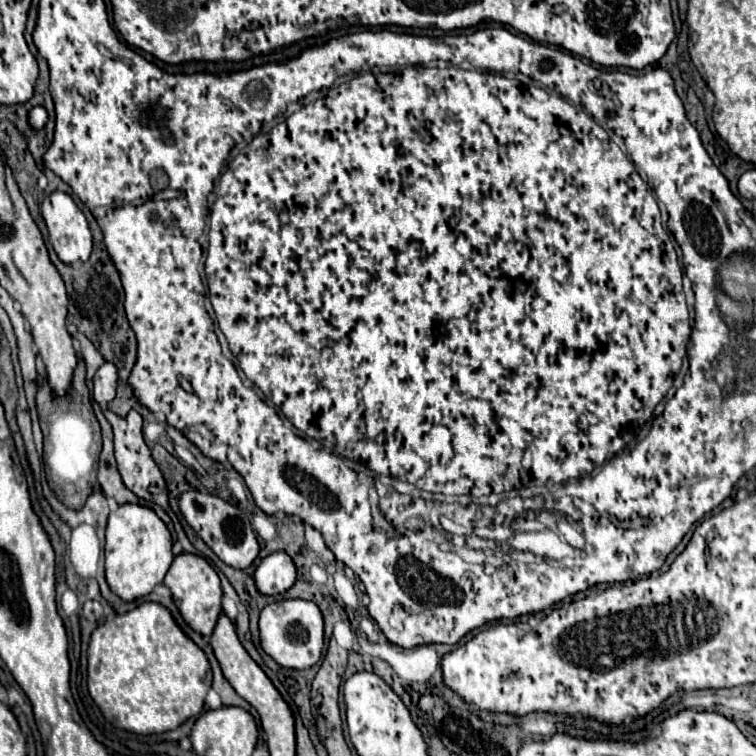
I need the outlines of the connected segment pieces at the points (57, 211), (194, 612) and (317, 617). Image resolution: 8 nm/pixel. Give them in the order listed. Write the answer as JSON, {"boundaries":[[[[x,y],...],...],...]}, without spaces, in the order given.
{"boundaries":[[[[53,191],[41,205],[43,219],[55,253],[63,263],[87,261],[93,249],[93,233],[83,211],[69,193]]],[[[179,553],[173,559],[163,583],[171,589],[173,601],[177,603],[183,619],[191,625],[191,629],[199,631],[201,635],[211,635],[221,613],[221,595],[223,595],[219,575],[215,573],[215,569],[201,555]]],[[[281,599],[269,603],[259,617],[261,647],[279,665],[291,669],[307,669],[321,659],[323,651],[323,613],[313,601],[305,599]]]]}

